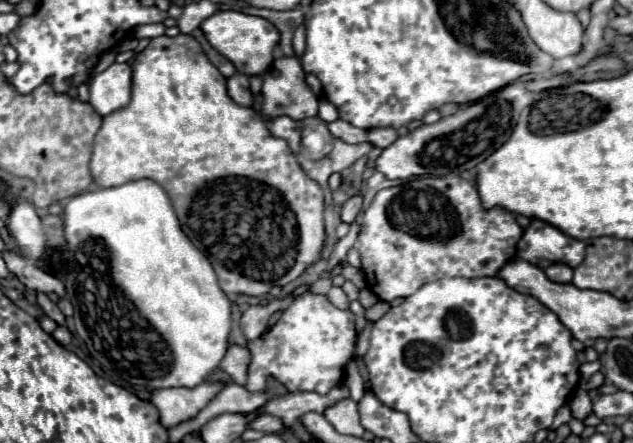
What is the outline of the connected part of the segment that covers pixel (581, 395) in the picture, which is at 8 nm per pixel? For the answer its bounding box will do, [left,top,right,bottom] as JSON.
[569,389,591,421]

